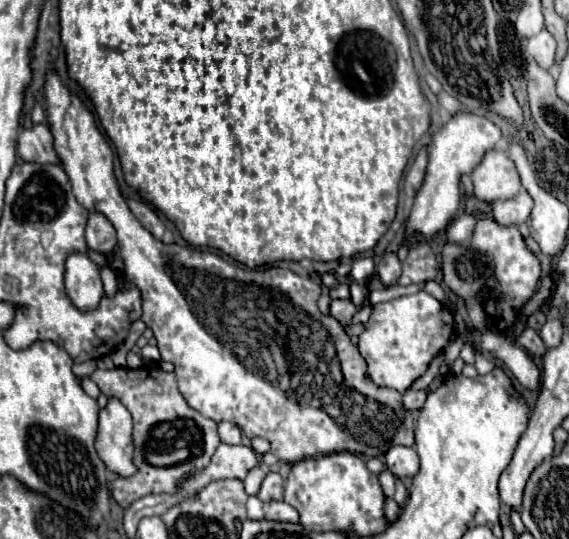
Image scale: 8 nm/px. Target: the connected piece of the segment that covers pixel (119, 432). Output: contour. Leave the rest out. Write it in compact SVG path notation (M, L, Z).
M109 398L107 408L99 412L95 448L109 472L121 478L131 478L137 474L137 466L133 464L133 420L129 410L119 400Z

